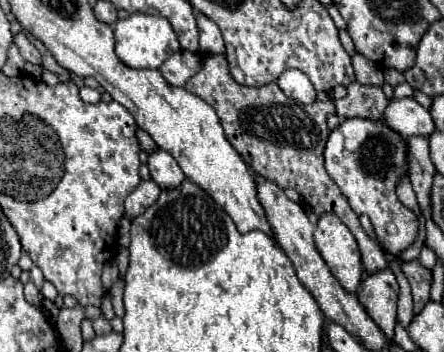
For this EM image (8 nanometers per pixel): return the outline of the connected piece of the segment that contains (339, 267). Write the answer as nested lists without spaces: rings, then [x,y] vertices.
[[[323,214],[315,230],[315,246],[331,274],[347,292],[357,292],[363,278],[363,264],[357,242],[337,214]]]

